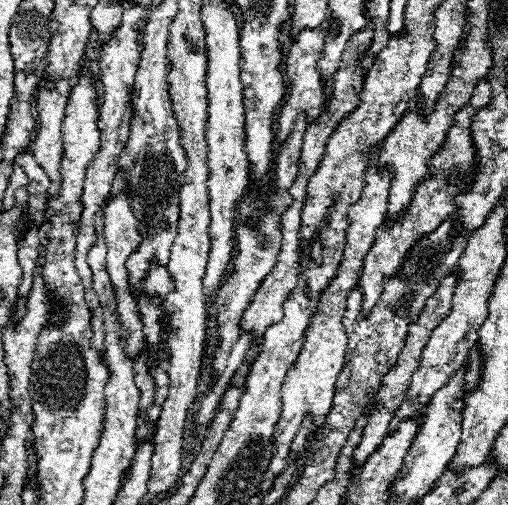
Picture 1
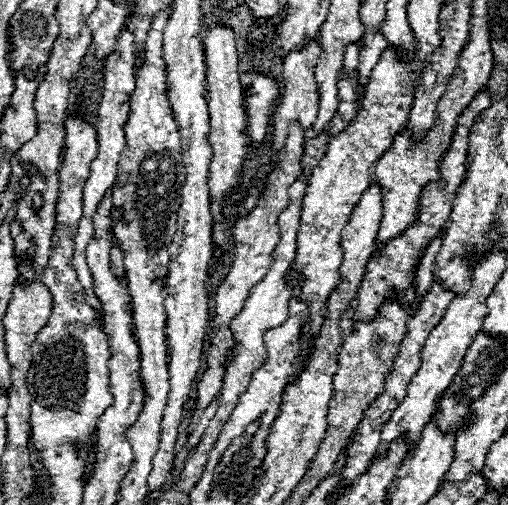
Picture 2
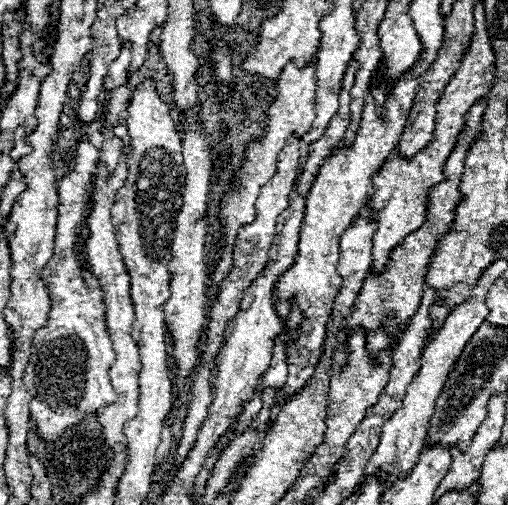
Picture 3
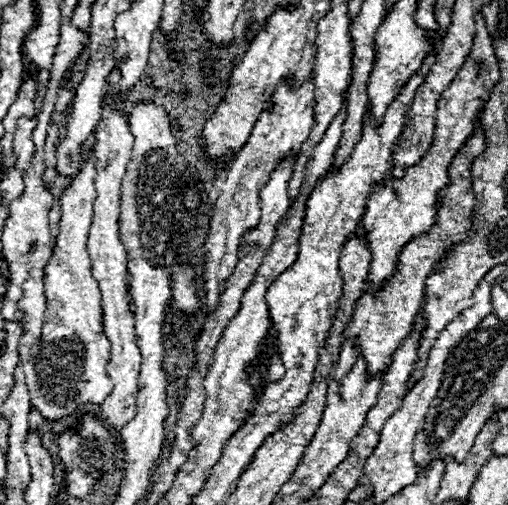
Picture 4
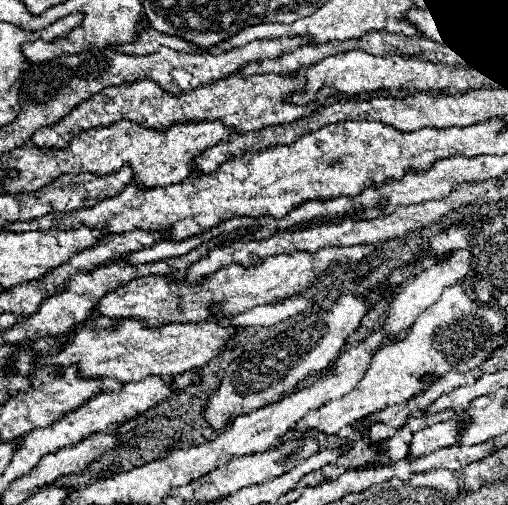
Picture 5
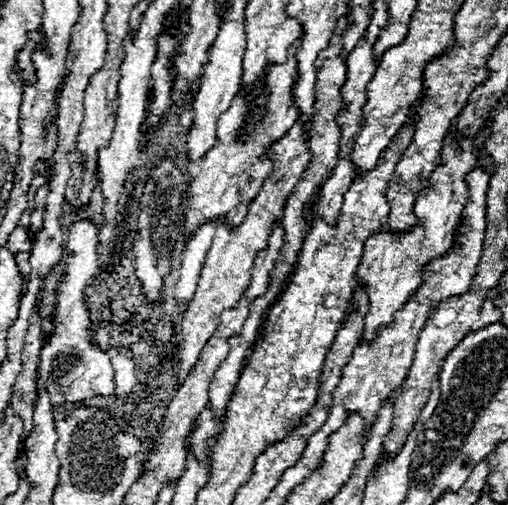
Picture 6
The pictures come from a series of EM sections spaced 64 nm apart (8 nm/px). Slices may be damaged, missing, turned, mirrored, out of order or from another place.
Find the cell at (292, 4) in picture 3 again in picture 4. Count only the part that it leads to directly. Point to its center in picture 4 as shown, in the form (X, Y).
(284, 48)

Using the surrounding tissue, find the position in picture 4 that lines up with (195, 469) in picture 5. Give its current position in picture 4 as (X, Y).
(118, 74)

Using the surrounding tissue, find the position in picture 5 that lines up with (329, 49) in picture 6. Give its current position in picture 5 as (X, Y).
(43, 330)

